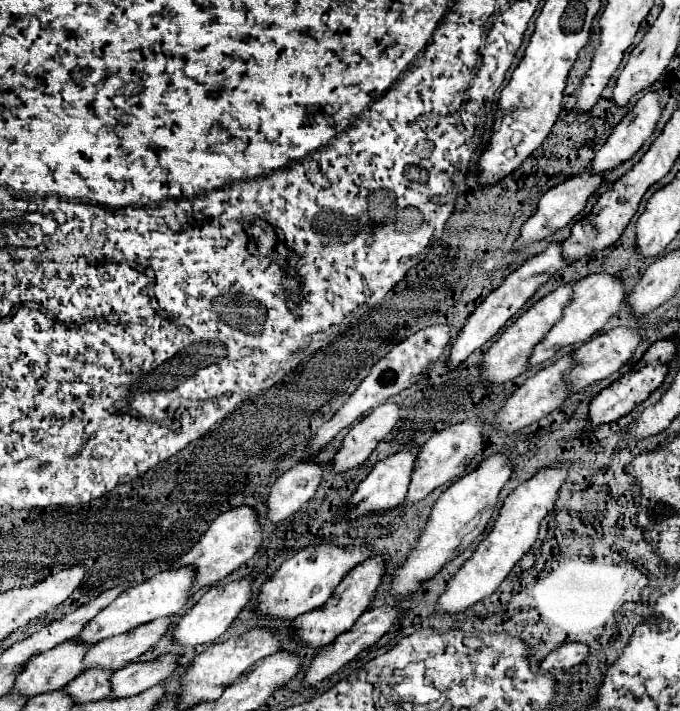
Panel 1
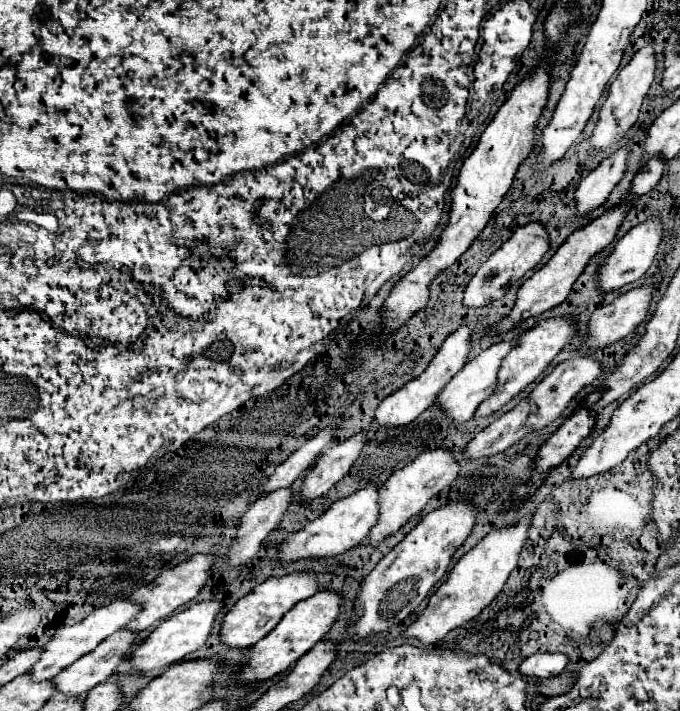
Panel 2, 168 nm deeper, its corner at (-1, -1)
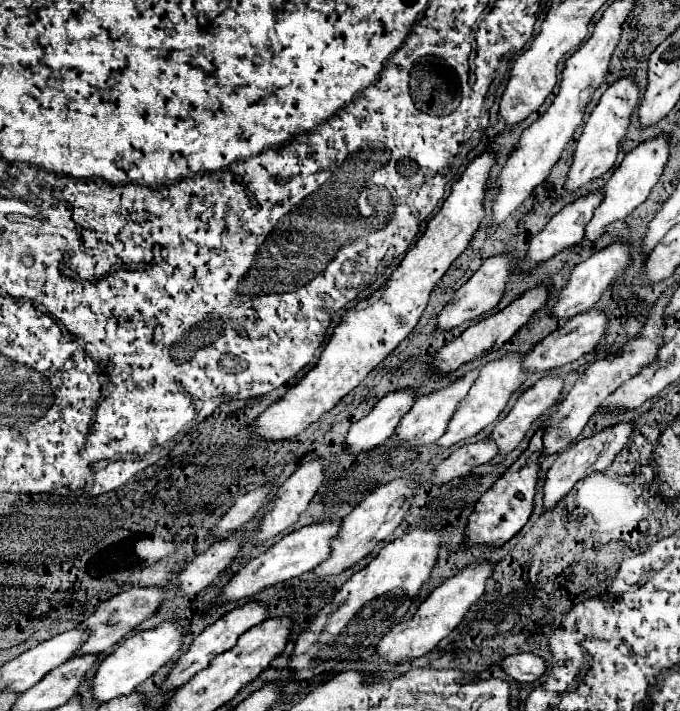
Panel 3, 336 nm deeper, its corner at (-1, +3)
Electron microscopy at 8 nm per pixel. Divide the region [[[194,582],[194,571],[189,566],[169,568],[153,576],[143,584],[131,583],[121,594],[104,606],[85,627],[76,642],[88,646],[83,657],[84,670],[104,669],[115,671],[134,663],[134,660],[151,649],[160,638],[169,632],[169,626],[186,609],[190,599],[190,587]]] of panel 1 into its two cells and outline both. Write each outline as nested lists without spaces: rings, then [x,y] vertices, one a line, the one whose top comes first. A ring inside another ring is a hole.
[[[184,566],[180,569],[169,568],[159,572],[143,584],[131,583],[113,602],[104,606],[93,619],[85,623],[85,627],[78,636],[74,637],[74,640],[81,645],[90,647],[104,638],[118,636],[140,626],[140,624],[153,622],[157,618],[178,618],[186,609],[193,582],[194,571],[189,566]]]
[[[174,617],[157,618],[153,622],[140,624],[128,632],[104,638],[88,647],[83,657],[84,670],[104,669],[115,671],[134,663],[134,660],[151,649],[160,638],[169,632]]]

